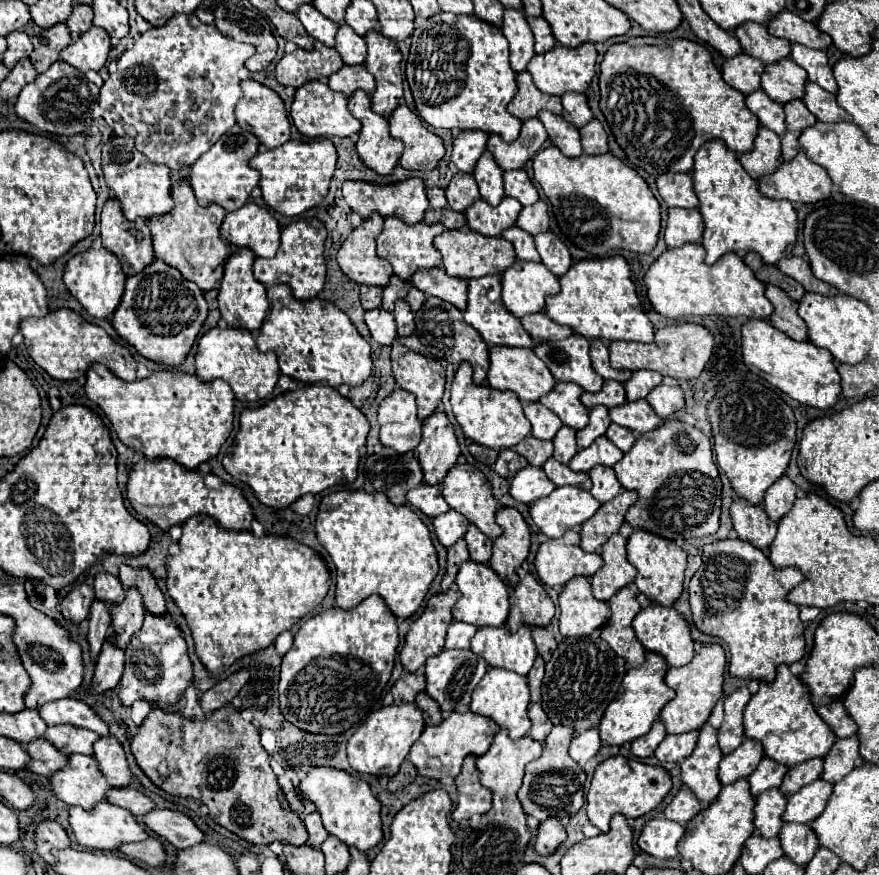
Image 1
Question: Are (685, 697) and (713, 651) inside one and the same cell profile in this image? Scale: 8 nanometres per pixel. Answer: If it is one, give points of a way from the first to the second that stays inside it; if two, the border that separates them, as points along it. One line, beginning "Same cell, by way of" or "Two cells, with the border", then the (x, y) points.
Same cell, by way of (686, 687)

